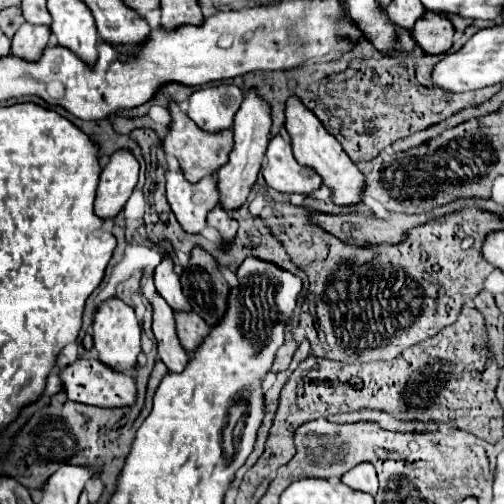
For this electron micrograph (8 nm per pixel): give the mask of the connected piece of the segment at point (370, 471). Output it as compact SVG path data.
M358 464L354 470L342 476L342 482L352 490L366 492L370 496L376 496L378 492L378 478L376 478L372 464Z

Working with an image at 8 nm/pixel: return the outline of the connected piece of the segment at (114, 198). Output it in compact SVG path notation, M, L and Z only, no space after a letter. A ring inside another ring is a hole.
M118 150L100 174L94 214L102 220L114 218L130 198L138 182L138 160L128 150Z

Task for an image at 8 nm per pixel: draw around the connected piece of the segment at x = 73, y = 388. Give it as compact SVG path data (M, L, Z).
M78 358L74 364L64 368L60 372L60 378L64 382L68 400L88 404L88 406L100 406L100 408L124 408L132 406L136 402L136 382L130 374L114 372L110 368L104 368L100 360L84 360Z

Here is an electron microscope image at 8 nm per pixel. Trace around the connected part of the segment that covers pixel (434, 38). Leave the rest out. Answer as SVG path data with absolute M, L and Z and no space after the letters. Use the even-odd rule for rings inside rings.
M428 12L416 22L412 30L412 38L426 54L444 54L452 48L454 26L448 18Z

